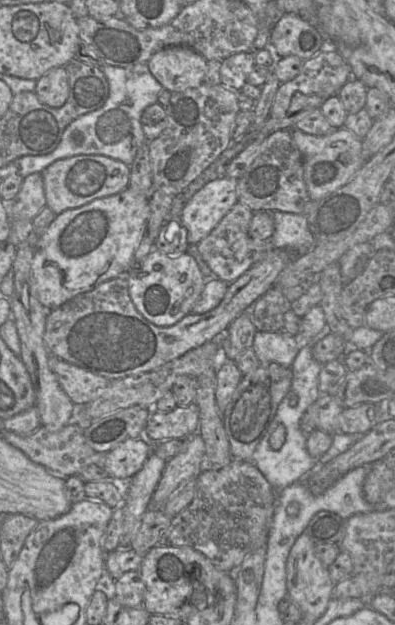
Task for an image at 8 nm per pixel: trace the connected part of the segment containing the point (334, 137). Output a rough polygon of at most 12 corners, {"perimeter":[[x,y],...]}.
{"perimeter":[[293,128],[309,197],[346,185],[364,165],[362,139]]}

